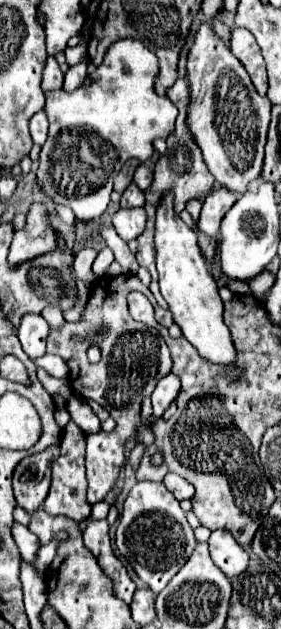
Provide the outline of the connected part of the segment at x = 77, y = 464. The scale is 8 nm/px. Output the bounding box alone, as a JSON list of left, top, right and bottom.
[44,420,92,522]

